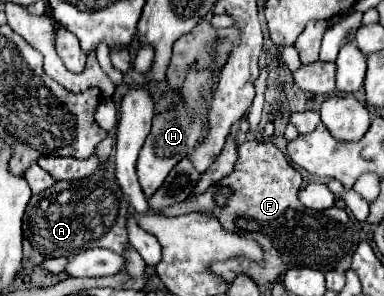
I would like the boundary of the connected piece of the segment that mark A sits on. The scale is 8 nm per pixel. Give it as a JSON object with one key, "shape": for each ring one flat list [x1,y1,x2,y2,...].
{"shape":[[100,174,88,176,74,182,56,182,52,190,36,194,30,198,24,214,24,268,34,268,36,264,56,258,72,256,82,248,108,248,122,254,128,248,126,238,126,218,128,206,120,186]]}

